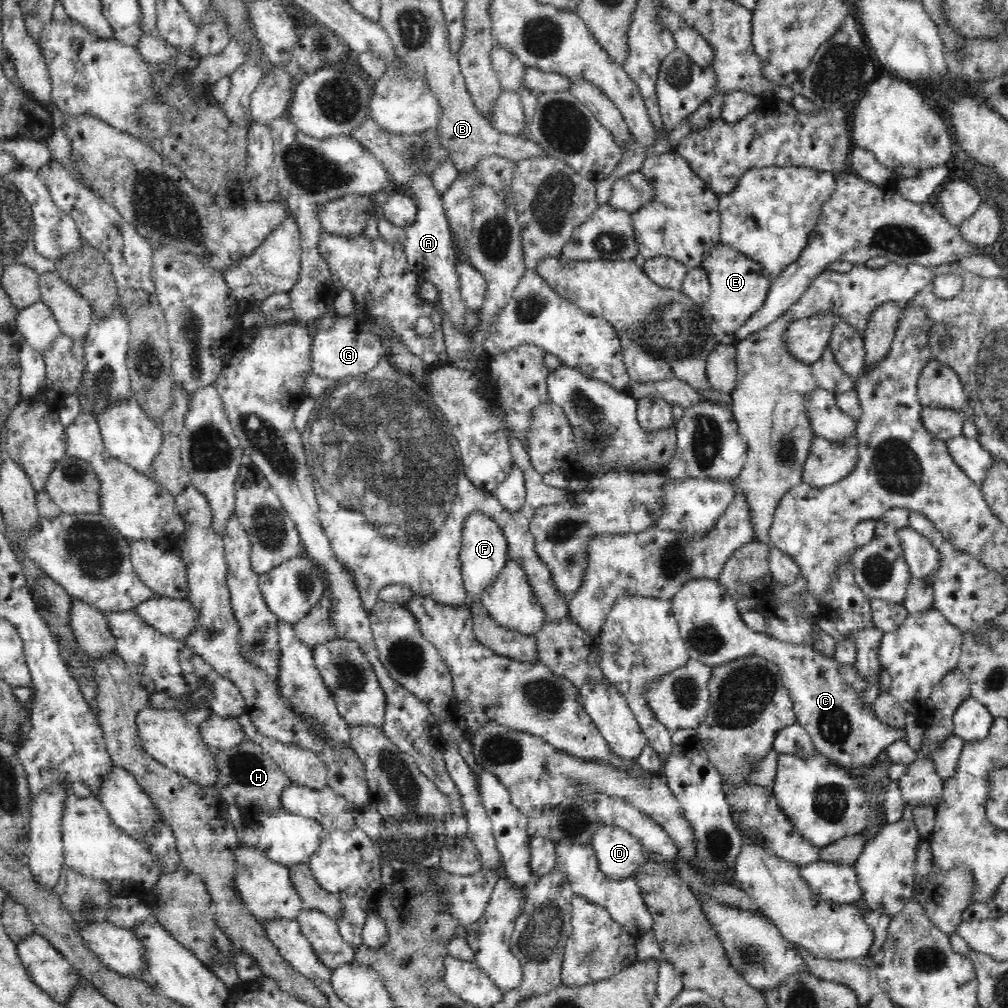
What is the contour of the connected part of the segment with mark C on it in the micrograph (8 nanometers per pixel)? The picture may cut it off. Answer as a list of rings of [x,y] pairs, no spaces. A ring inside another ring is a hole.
[[[719,579],[689,580],[671,598],[671,603],[673,613],[679,624],[680,636],[686,643],[690,659],[702,661],[710,667],[723,665],[731,660],[754,656],[761,656],[767,661],[775,663],[793,700],[797,723],[803,726],[811,736],[815,750],[821,752],[828,760],[834,761],[834,764],[849,770],[851,776],[857,776],[859,780],[863,778],[863,782],[866,782],[868,777],[864,775],[864,770],[870,768],[876,762],[878,754],[893,742],[906,738],[904,728],[896,730],[884,724],[878,720],[872,704],[862,705],[859,693],[870,688],[872,684],[869,684],[863,676],[857,673],[855,664],[842,665],[839,668],[835,658],[824,657],[810,644],[782,642],[765,633],[754,632],[744,624],[735,600],[728,594],[726,587],[722,586]]]

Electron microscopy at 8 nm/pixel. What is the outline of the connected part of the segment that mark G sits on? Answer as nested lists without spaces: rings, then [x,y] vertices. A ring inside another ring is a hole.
[[[338,317],[330,330],[316,329],[312,335],[312,372],[332,382],[366,375],[378,366],[388,352],[378,333],[362,329],[359,321],[353,318]]]

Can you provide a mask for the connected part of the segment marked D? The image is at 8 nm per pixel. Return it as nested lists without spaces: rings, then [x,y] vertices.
[[[600,825],[591,844],[596,851],[600,871],[612,881],[632,877],[650,860],[660,862],[660,856],[644,849],[634,834],[616,826]]]

